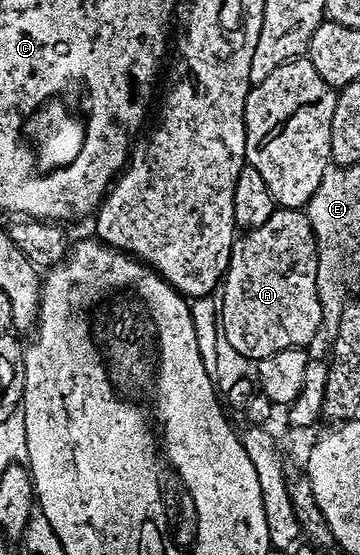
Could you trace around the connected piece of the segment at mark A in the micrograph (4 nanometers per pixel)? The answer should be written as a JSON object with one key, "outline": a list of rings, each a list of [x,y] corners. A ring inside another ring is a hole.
{"outline":[[[276,208],[273,215],[269,215],[269,219],[265,219],[265,223],[261,223],[261,227],[246,230],[242,235],[236,236],[235,246],[231,249],[231,258],[229,259],[229,267],[227,268],[227,276],[221,282],[221,337],[224,342],[231,344],[230,352],[240,357],[246,357],[248,362],[258,363],[262,357],[273,355],[277,351],[285,351],[286,349],[298,349],[300,347],[310,346],[310,341],[319,333],[319,328],[324,328],[325,322],[323,312],[321,311],[321,303],[317,299],[317,243],[315,242],[315,231],[306,212],[303,209],[281,209]]]}

